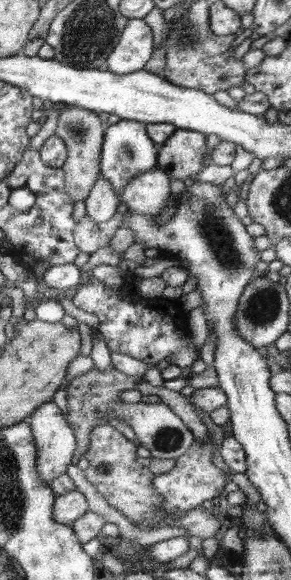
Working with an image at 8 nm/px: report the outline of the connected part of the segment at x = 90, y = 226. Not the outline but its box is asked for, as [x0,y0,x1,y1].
[74,210,123,255]

